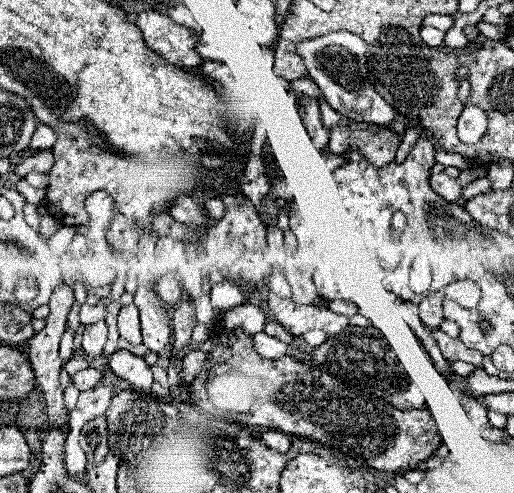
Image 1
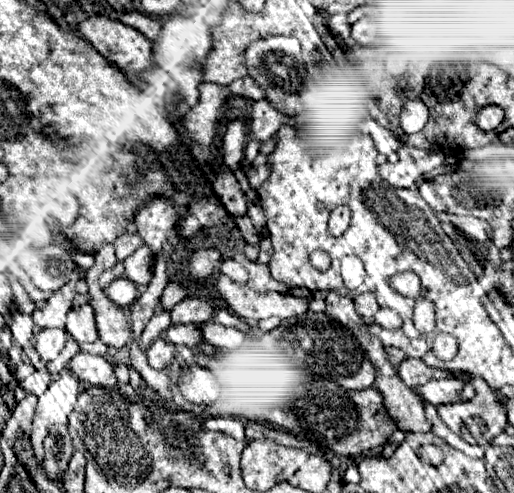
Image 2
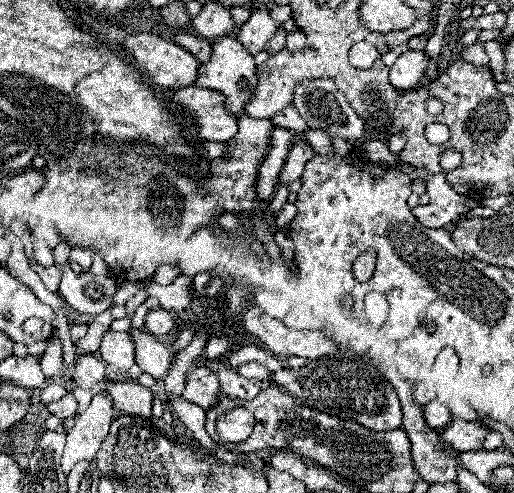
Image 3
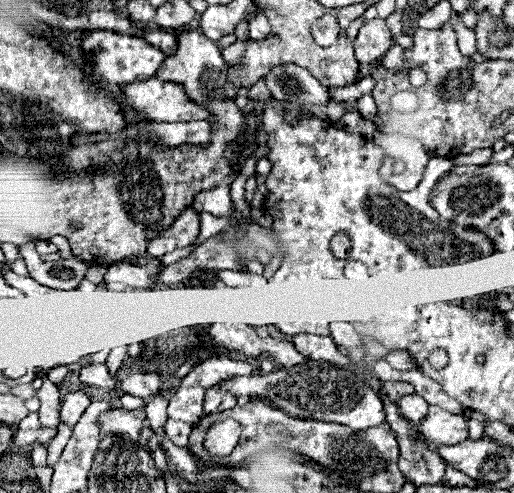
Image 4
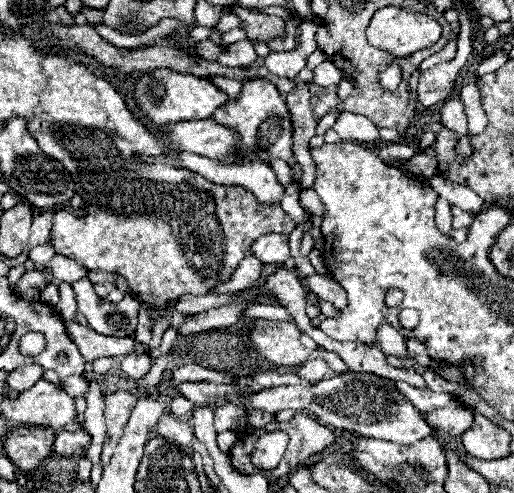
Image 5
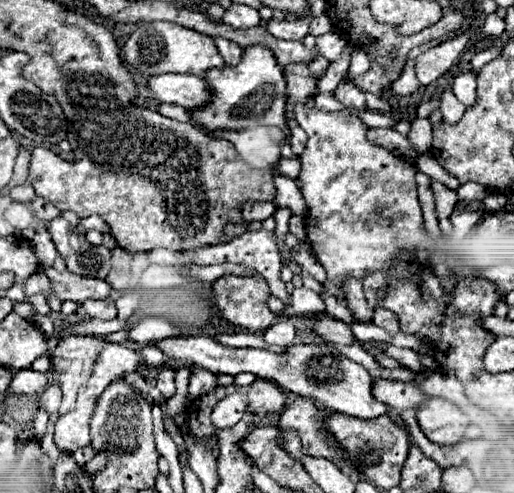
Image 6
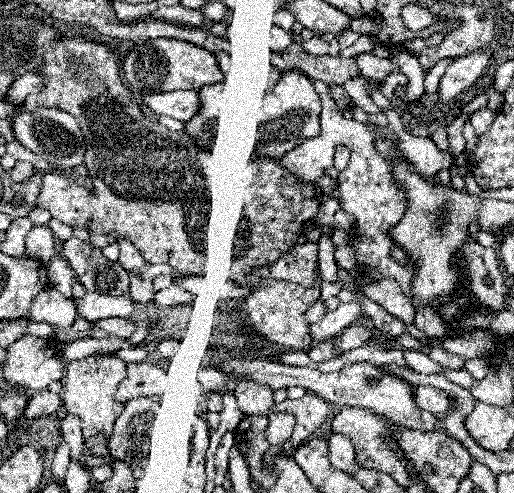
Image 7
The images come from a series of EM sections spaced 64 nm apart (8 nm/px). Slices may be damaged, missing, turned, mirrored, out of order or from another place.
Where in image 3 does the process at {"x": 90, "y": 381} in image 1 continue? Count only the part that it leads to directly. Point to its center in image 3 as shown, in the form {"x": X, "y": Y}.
{"x": 66, "y": 408}

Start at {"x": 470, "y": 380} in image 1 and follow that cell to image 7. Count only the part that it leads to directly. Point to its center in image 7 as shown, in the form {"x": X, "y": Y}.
{"x": 431, "y": 399}

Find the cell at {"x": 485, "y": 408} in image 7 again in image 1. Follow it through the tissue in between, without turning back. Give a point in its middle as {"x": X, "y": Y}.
{"x": 507, "y": 404}

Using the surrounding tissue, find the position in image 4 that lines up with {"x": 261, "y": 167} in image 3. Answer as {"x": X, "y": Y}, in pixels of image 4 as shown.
{"x": 232, "y": 144}

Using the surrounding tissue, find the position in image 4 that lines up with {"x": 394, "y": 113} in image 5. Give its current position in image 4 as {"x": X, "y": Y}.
{"x": 333, "y": 68}

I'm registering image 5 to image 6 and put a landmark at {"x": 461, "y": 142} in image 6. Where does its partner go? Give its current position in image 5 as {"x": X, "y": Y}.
{"x": 471, "y": 159}

